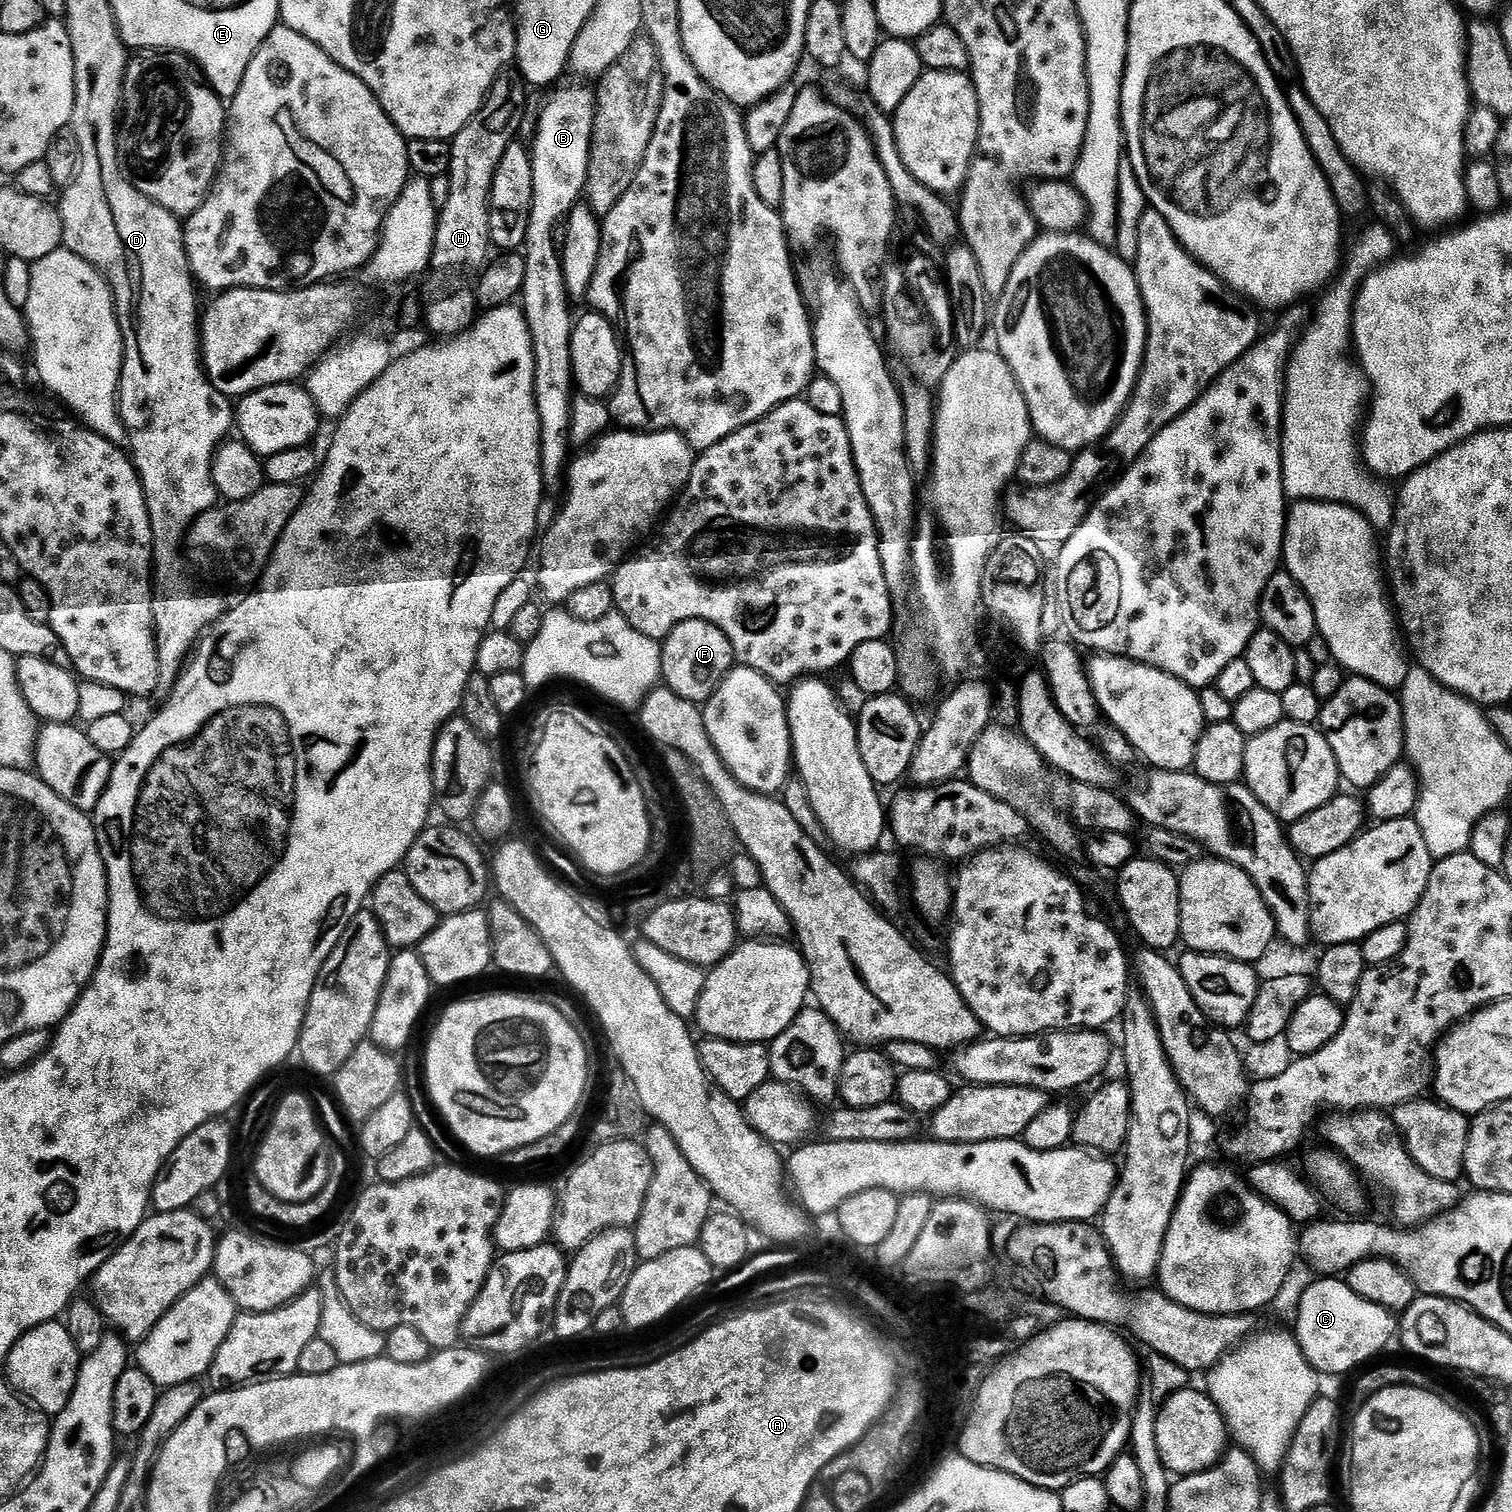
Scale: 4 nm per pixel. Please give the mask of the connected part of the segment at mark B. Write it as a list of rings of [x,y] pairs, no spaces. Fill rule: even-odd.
[[[566,88],[556,93],[541,110],[536,120],[536,141],[530,144],[534,194],[522,252],[525,268],[522,311],[532,335],[536,367],[534,391],[540,419],[540,469],[544,475],[544,483],[548,486],[558,483],[559,480],[561,483],[570,464],[568,429],[572,426],[574,403],[570,354],[574,315],[572,316],[571,310],[568,309],[570,297],[563,276],[561,249],[551,241],[551,230],[556,223],[568,216],[585,191],[588,183],[588,155],[592,149],[592,122],[595,117],[593,93],[584,88]]]

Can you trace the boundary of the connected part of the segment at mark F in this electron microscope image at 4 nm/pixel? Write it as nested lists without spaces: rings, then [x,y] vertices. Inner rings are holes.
[[[705,620],[682,622],[662,642],[660,674],[663,683],[671,692],[686,698],[691,704],[700,706],[708,701],[733,667],[731,642],[726,634],[722,634],[722,630],[718,630],[718,626]]]

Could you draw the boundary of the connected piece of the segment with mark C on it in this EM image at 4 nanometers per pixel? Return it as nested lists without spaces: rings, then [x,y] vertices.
[[[1340,1278],[1313,1279],[1312,1285],[1302,1294],[1294,1313],[1295,1320],[1296,1343],[1310,1366],[1325,1377],[1340,1376],[1351,1368],[1367,1365],[1371,1356],[1378,1355],[1387,1346],[1391,1336],[1393,1339],[1398,1328],[1389,1309],[1360,1297]]]

